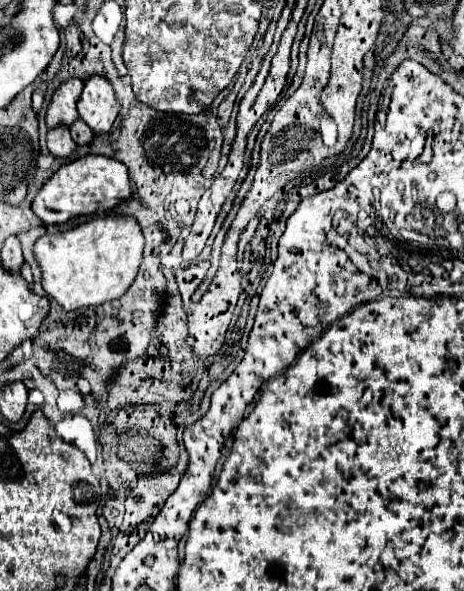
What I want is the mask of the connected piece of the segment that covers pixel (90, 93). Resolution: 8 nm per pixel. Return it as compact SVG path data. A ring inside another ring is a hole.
M93 76L85 82L83 94L77 102L77 110L79 110L79 118L95 134L107 134L113 128L119 108L121 106L115 98L113 86L105 78Z

